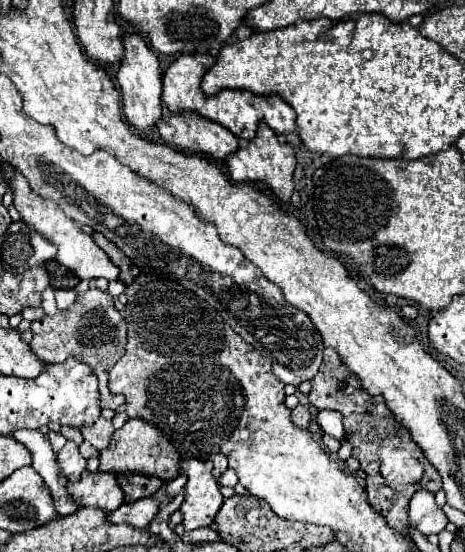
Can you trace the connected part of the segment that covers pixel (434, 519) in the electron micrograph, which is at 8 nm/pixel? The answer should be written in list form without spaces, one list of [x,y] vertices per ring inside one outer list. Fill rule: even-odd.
[[[417,491],[409,503],[409,525],[427,535],[437,535],[445,529],[447,517],[437,507],[435,497],[429,491]]]

